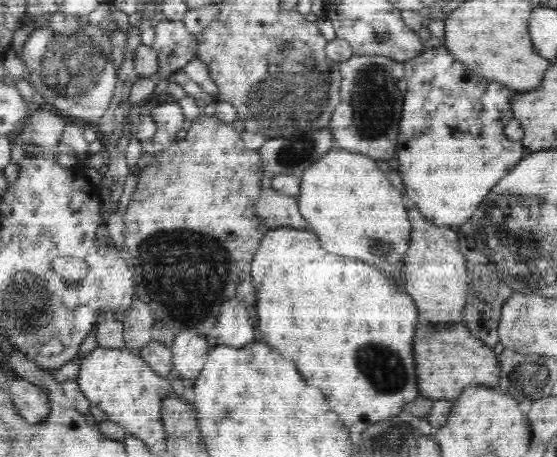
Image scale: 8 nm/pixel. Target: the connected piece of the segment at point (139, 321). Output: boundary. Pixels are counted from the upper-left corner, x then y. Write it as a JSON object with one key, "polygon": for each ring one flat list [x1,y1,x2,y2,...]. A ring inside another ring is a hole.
{"polygon":[[138,296,127,310,127,318,122,320,125,346,138,352,152,340,151,330,156,326,153,312]]}

